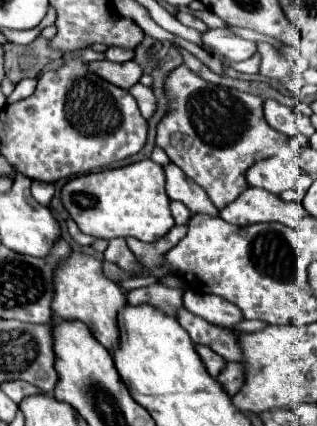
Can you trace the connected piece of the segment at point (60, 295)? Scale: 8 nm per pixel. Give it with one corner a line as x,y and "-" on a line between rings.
74,252
66,262
58,266
54,272
54,302
52,310
54,316
62,320
80,320
88,326
92,336
106,346
106,350
114,350
118,342
122,340
122,326
120,326
120,312
126,306
126,296
122,294
122,288
114,282
110,282
102,274
102,264
94,256
86,256
80,252

